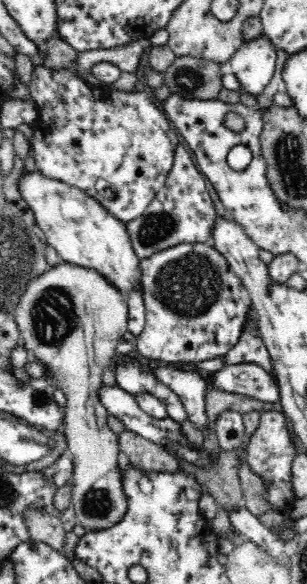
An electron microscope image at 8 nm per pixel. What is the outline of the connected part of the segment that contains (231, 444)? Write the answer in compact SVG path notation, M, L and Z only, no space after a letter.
M224 411L217 415L214 425L221 449L235 450L237 445L247 443L249 431L242 416L242 413L235 411Z

